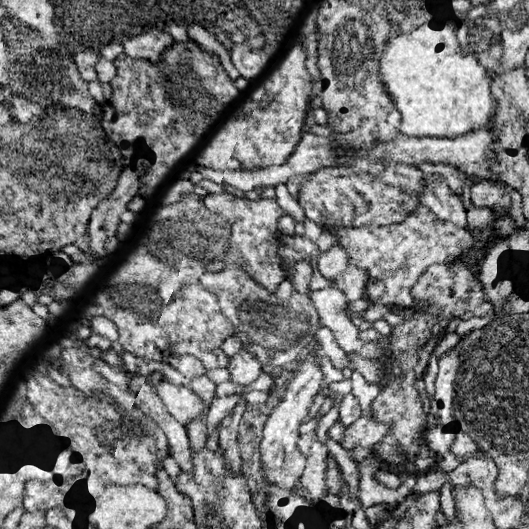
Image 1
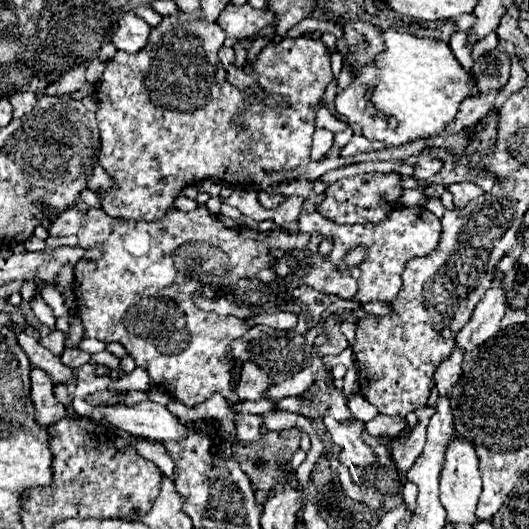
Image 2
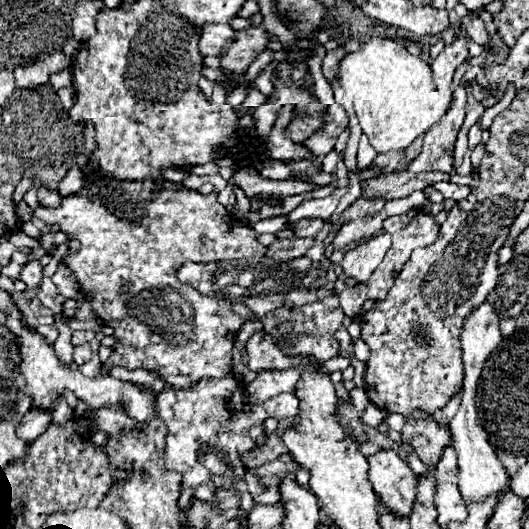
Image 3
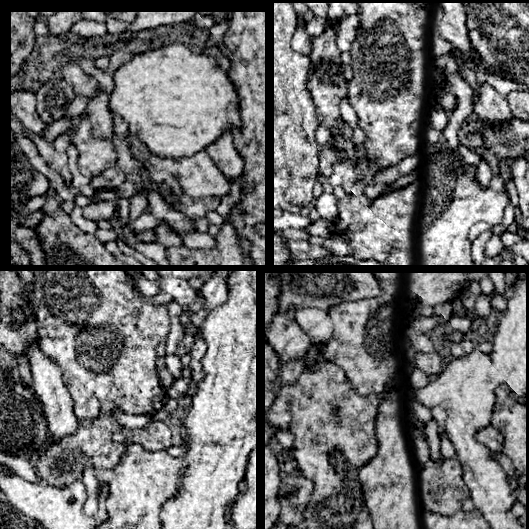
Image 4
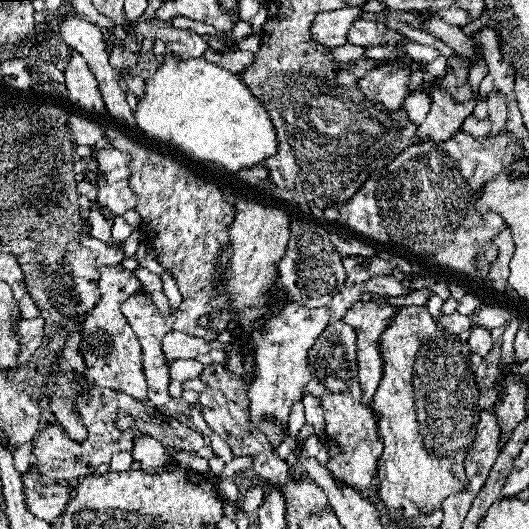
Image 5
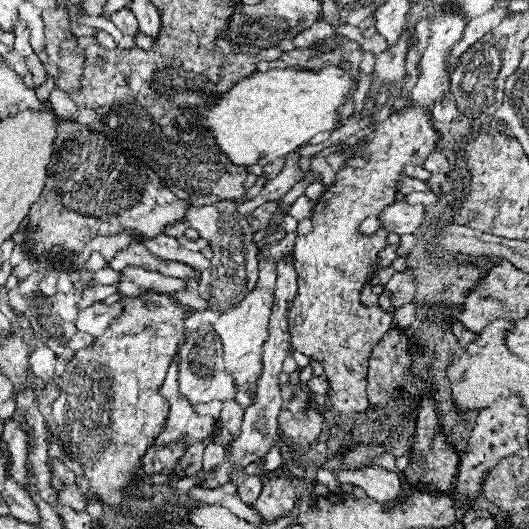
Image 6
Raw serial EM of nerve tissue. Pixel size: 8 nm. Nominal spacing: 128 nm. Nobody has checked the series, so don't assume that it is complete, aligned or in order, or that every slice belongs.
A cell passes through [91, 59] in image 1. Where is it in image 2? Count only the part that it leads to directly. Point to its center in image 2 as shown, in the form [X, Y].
[72, 81]

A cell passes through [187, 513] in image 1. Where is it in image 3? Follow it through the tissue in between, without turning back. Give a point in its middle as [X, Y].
[148, 498]

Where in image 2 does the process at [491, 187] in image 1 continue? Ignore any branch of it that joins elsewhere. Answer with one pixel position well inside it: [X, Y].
[463, 194]

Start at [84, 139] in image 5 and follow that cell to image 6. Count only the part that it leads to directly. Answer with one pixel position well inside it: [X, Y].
[435, 163]

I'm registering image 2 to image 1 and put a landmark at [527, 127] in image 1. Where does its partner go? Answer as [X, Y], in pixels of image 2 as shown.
[525, 129]

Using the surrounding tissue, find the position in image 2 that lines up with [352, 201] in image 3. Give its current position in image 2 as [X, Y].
[335, 193]

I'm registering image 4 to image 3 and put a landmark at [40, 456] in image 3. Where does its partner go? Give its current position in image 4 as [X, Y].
[469, 455]

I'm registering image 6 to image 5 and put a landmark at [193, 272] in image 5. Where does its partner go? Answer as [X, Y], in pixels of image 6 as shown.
[330, 288]

